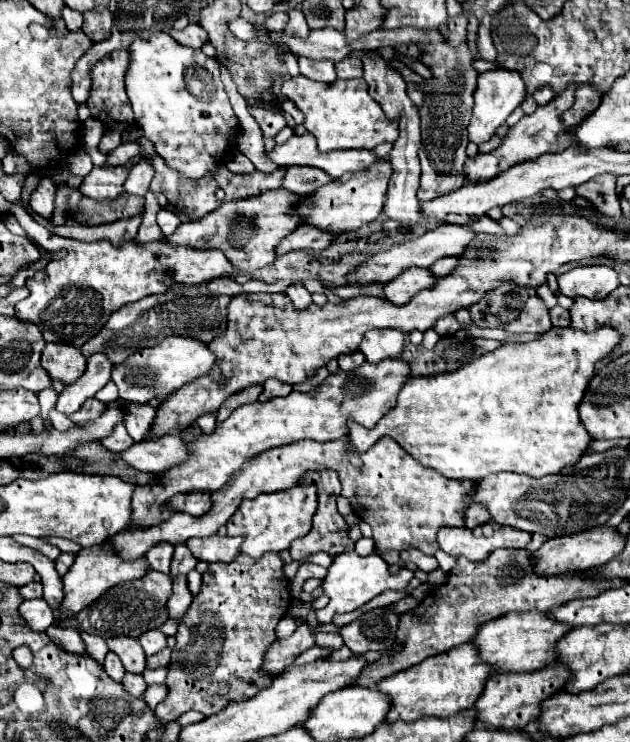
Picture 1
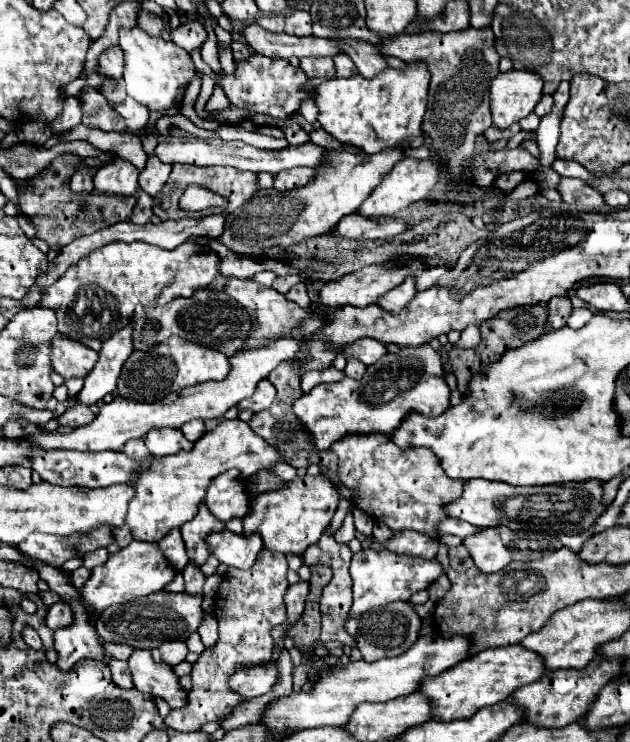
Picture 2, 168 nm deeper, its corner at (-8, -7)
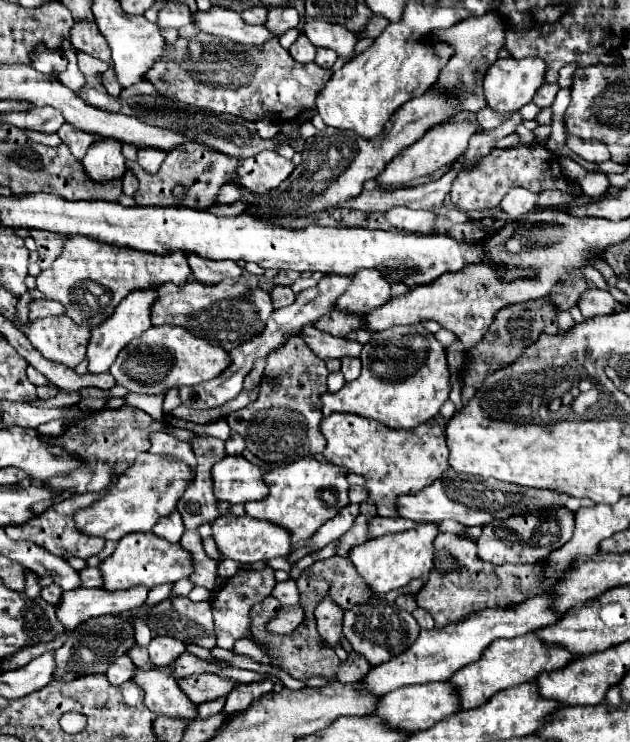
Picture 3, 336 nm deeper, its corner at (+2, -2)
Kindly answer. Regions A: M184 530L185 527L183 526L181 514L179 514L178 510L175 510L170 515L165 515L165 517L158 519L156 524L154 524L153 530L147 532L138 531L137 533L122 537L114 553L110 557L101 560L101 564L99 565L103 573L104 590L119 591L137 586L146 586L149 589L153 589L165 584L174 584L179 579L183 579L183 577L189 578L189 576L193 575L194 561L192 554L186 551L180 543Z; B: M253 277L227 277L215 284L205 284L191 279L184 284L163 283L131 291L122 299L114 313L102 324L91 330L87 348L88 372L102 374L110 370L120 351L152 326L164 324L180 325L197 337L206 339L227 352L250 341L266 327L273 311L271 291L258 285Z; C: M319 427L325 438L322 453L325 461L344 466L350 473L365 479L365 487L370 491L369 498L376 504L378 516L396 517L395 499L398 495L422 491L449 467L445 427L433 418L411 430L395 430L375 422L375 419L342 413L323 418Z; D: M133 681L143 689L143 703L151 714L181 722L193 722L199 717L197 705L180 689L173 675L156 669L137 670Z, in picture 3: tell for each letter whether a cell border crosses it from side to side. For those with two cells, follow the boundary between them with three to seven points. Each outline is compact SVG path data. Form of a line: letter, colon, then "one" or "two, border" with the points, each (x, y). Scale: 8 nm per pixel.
A: two, border (152, 532), (170, 542), (179, 542)
B: two, border (158, 286), (157, 299), (152, 304), (150, 310), (152, 325)
C: one
D: one

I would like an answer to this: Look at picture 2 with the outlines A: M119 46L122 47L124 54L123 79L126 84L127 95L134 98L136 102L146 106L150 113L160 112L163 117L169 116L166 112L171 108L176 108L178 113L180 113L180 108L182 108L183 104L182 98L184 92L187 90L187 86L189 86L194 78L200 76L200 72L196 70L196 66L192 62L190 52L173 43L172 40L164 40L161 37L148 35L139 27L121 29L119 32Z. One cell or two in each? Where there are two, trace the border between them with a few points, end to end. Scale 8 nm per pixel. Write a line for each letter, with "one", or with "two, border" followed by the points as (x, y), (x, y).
A: one

